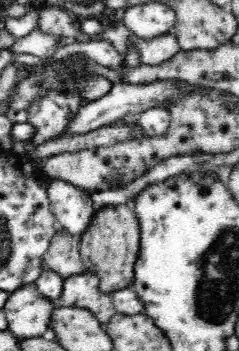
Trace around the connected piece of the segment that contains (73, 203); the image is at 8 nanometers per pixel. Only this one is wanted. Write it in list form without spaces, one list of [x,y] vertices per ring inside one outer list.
[[[51,179],[47,194],[59,228],[73,235],[82,235],[88,230],[96,212],[88,191]]]

